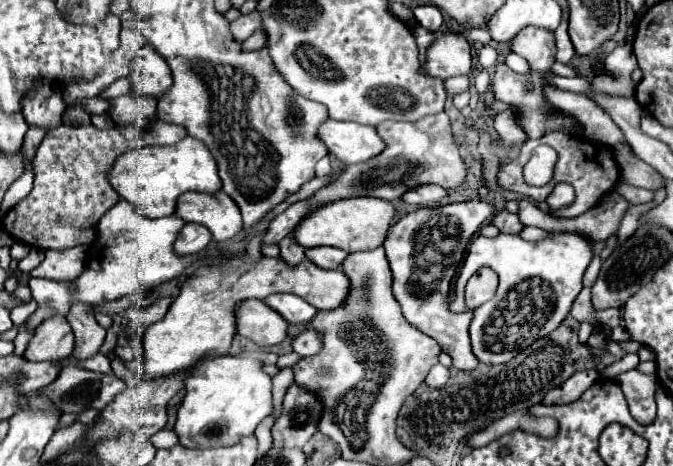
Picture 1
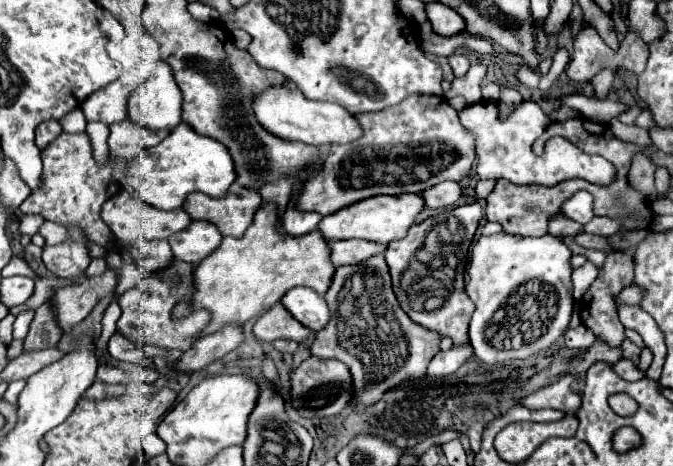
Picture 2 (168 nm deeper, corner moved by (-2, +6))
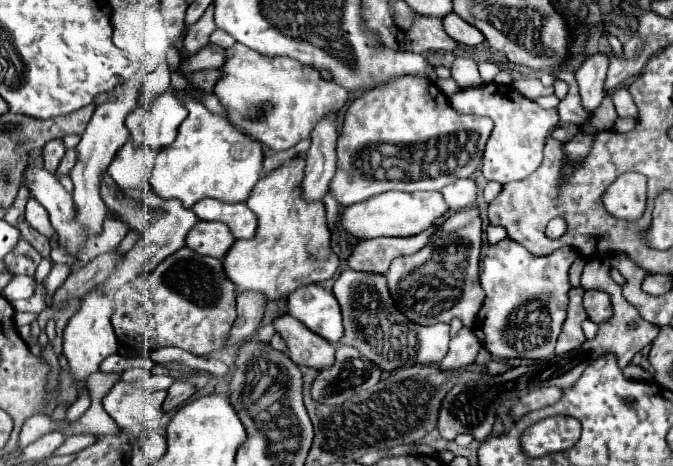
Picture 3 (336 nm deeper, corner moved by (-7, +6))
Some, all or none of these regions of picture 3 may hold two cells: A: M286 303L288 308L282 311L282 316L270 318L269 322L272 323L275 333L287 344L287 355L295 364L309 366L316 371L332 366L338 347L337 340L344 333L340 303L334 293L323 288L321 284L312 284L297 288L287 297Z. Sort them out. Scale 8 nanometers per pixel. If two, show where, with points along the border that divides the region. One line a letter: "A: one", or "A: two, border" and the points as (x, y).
A: two, border (284, 311), (310, 329), (336, 345)

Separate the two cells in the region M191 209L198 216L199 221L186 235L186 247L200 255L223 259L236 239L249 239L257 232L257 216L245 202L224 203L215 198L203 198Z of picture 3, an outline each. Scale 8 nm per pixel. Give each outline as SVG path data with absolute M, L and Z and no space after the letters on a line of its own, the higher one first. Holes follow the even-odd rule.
M203 198L191 209L199 220L226 224L236 239L249 239L257 232L257 216L245 202L224 203L215 198Z
M199 220L186 235L186 247L203 256L223 259L236 237L226 224Z

